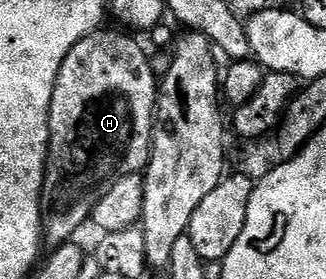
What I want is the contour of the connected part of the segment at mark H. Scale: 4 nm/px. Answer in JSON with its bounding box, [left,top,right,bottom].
[42,28,160,248]

